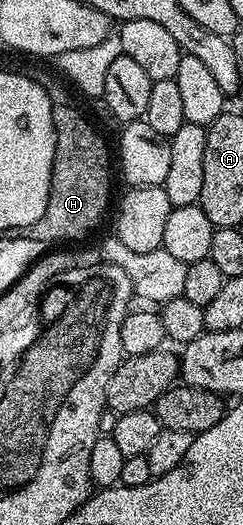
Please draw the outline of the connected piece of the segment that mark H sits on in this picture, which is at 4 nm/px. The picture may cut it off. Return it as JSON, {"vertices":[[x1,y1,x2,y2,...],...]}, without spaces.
{"vertices":[[88,121,87,128,55,128,53,185,47,208,23,234,33,242,77,242,101,222,109,206,109,150,98,127]]}

